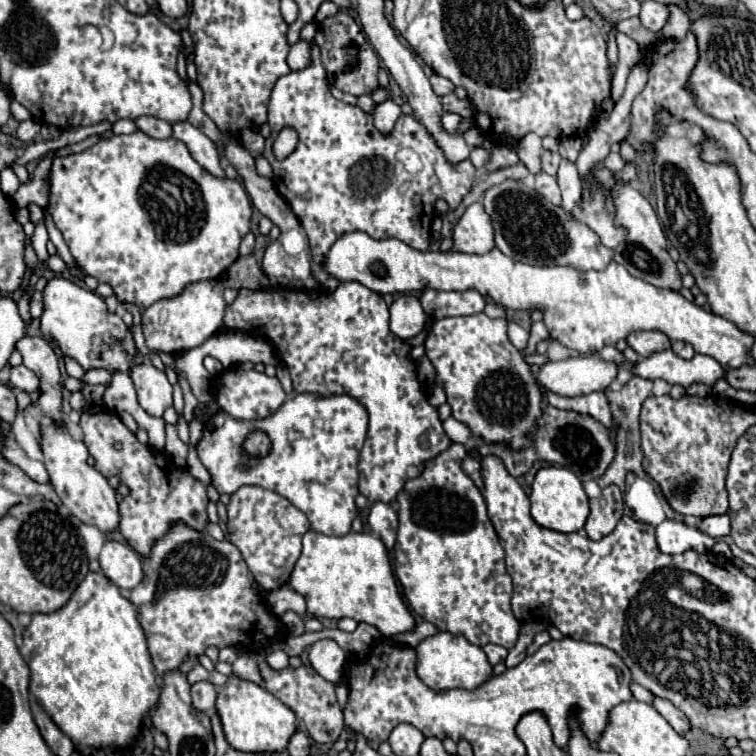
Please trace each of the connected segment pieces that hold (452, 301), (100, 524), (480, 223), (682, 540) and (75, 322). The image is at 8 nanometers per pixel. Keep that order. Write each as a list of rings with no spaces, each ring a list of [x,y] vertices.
[[[425,289],[421,293],[421,305],[429,319],[443,317],[469,316],[481,313],[485,307],[485,299],[479,291],[437,291]]]
[[[51,423],[47,427],[41,427],[41,449],[45,455],[45,467],[49,471],[51,477],[51,485],[55,487],[61,503],[69,509],[69,513],[73,517],[77,517],[79,521],[97,527],[101,533],[111,533],[119,527],[121,523],[121,515],[117,509],[117,499],[115,499],[115,491],[109,487],[107,479],[87,463],[89,451],[83,443],[77,443],[71,439],[67,427],[51,427]]]
[[[481,203],[467,207],[453,231],[453,249],[461,253],[489,253],[495,247],[495,229]]]
[[[663,521],[657,525],[657,543],[663,553],[675,555],[685,553],[689,549],[693,551],[711,551],[713,539],[709,535],[703,535],[699,529],[685,525],[683,521]]]
[[[53,277],[43,289],[43,315],[41,315],[41,333],[45,339],[55,341],[55,345],[69,357],[73,357],[83,369],[107,369],[119,367],[127,371],[135,363],[141,363],[143,357],[133,343],[131,329],[123,323],[117,313],[109,313],[105,299],[95,291],[87,289],[81,283],[69,281],[65,277]]]

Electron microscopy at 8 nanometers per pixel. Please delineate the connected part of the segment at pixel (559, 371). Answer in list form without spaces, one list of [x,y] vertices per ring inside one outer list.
[[[569,357],[565,361],[549,361],[541,367],[537,381],[565,397],[603,391],[617,375],[617,365],[595,357]]]

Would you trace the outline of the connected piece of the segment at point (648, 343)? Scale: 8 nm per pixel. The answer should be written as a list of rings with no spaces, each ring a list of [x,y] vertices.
[[[635,331],[627,337],[627,343],[631,349],[635,349],[643,357],[649,357],[651,353],[671,347],[669,337],[661,331]]]

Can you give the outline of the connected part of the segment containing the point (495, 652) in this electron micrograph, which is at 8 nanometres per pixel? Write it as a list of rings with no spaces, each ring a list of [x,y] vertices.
[[[485,645],[483,647],[483,651],[485,651],[485,655],[487,655],[487,661],[491,663],[491,665],[497,665],[497,663],[501,663],[505,657],[507,657],[507,649],[505,647],[499,647],[499,645]]]

